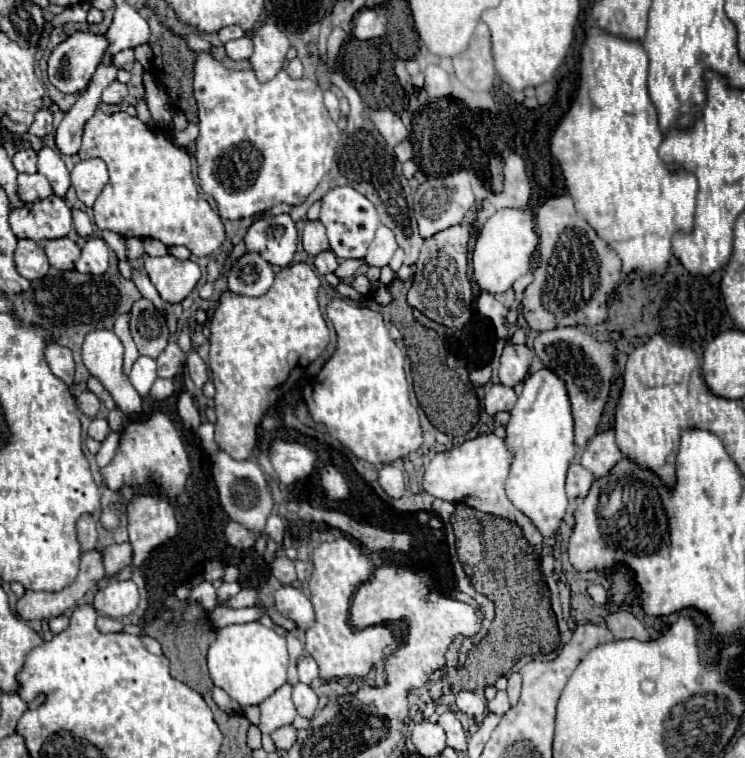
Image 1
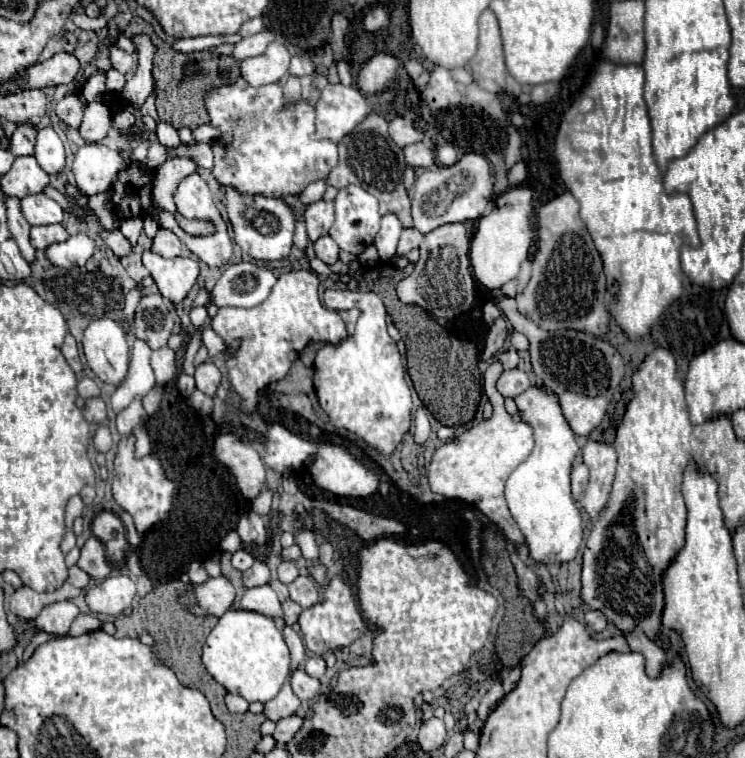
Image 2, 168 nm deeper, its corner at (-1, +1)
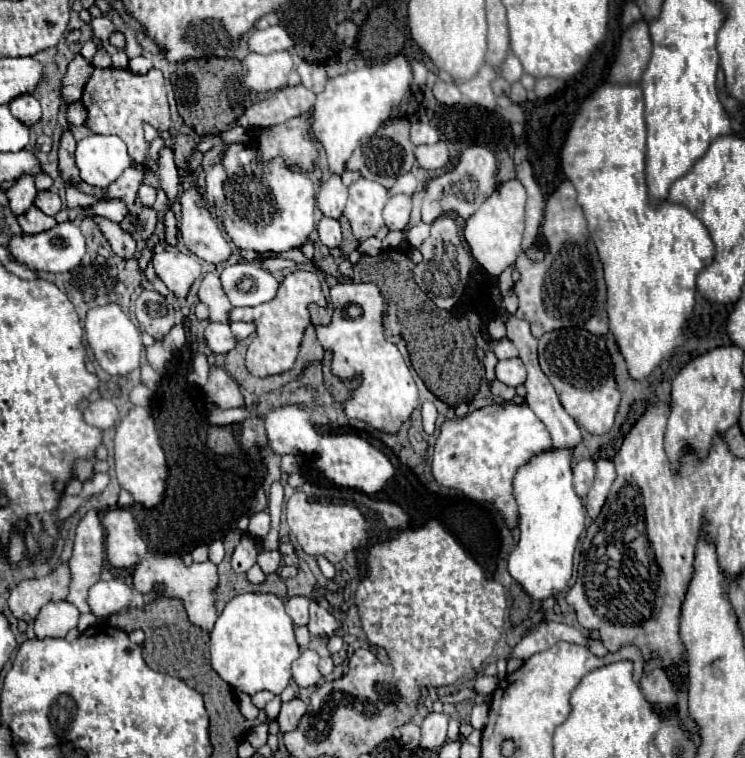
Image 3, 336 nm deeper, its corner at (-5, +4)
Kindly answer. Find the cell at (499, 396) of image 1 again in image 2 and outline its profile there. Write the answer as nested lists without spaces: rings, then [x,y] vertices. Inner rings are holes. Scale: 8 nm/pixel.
[[[511,369],[511,371],[503,371],[499,381],[497,381],[497,391],[503,397],[511,397],[515,399],[519,393],[523,393],[527,387],[531,385],[529,377],[521,371],[521,369]]]

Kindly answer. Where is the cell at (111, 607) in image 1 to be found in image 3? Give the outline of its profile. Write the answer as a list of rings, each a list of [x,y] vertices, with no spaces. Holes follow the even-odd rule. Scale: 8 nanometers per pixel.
[[[113,578],[109,582],[99,580],[97,584],[91,586],[87,604],[89,604],[93,616],[97,616],[97,620],[109,618],[111,614],[117,614],[129,606],[131,594],[133,594],[131,586],[127,586],[119,578]]]

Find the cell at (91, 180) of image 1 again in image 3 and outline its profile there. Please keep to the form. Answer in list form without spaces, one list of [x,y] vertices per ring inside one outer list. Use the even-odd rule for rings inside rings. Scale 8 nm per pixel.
[[[91,134],[77,142],[75,164],[81,180],[93,186],[109,186],[131,166],[127,146],[113,134]]]

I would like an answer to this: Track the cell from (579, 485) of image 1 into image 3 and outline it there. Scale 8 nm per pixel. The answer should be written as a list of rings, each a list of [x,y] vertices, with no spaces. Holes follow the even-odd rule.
[[[581,460],[573,466],[573,484],[575,484],[575,492],[585,498],[589,488],[593,486],[593,478],[595,478],[595,462],[593,460]]]

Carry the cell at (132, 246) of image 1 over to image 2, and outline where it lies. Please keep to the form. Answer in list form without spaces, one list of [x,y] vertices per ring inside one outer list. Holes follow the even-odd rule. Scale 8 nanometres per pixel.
[[[141,217],[125,219],[119,229],[121,229],[121,233],[127,237],[127,241],[135,247],[135,245],[137,245],[137,239],[139,239],[139,235],[141,235],[141,231],[143,231],[143,219],[141,219]]]

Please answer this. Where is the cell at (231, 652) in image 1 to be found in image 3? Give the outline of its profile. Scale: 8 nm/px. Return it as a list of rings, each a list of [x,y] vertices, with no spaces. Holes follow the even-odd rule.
[[[243,592],[237,594],[225,610],[219,614],[215,628],[211,630],[211,664],[213,670],[235,690],[253,696],[259,690],[269,690],[279,696],[285,686],[291,682],[291,664],[299,658],[299,646],[293,634],[293,620],[285,612],[285,604],[275,594],[255,594]]]

